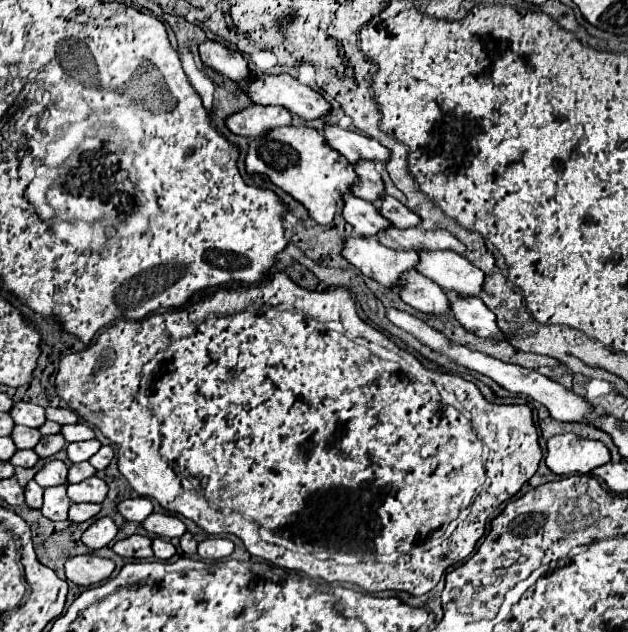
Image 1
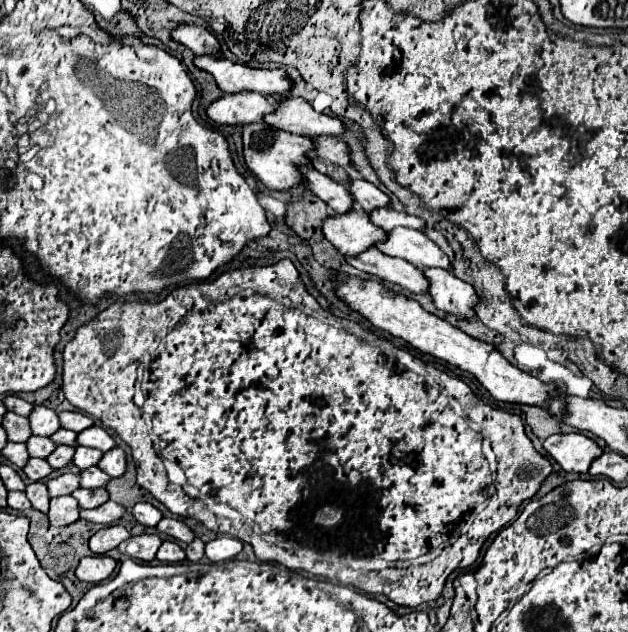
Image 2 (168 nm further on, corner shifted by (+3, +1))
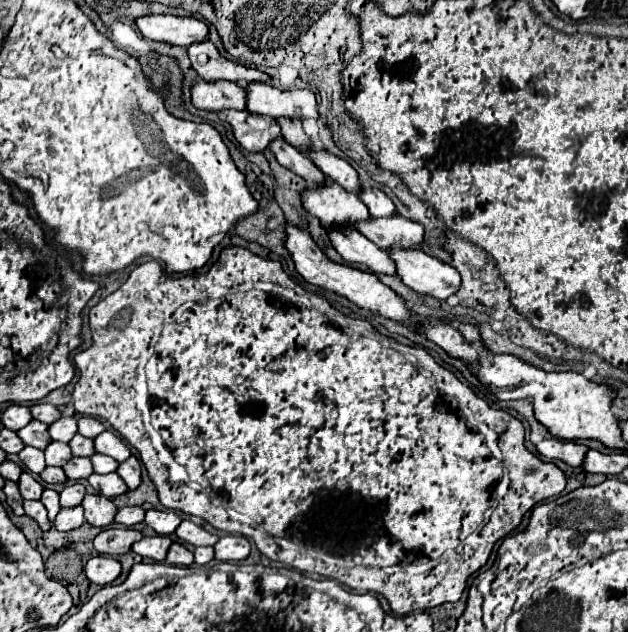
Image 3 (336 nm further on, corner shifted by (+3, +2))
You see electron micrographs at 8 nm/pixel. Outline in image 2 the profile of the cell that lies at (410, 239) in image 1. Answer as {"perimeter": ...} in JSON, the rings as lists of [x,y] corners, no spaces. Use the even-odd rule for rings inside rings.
{"perimeter":[[[376,208],[370,212],[370,218],[376,226],[380,226],[384,232],[394,230],[396,226],[406,226],[406,228],[424,228],[424,220],[418,216],[412,216],[408,212],[396,212],[392,208]]]}

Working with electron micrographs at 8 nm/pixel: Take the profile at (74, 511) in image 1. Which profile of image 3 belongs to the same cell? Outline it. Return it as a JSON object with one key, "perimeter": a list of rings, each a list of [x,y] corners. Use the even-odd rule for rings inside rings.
{"perimeter":[[[122,507],[116,511],[116,517],[114,517],[114,523],[124,525],[124,527],[130,527],[130,525],[136,525],[142,521],[144,521],[144,509],[142,507]]]}

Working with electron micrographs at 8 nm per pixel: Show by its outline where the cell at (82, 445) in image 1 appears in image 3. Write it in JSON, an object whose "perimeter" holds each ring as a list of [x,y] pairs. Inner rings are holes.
{"perimeter":[[[94,453],[90,457],[90,461],[94,467],[94,473],[112,473],[112,471],[116,471],[116,465],[118,465],[118,461],[114,461],[108,455],[100,455],[100,453]]]}

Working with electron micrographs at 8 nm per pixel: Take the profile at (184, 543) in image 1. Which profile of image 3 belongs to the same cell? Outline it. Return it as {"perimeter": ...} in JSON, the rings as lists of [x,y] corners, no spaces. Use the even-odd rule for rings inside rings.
{"perimeter":[[[196,547],[194,549],[194,561],[198,565],[206,565],[214,559],[214,549],[212,547]]]}

